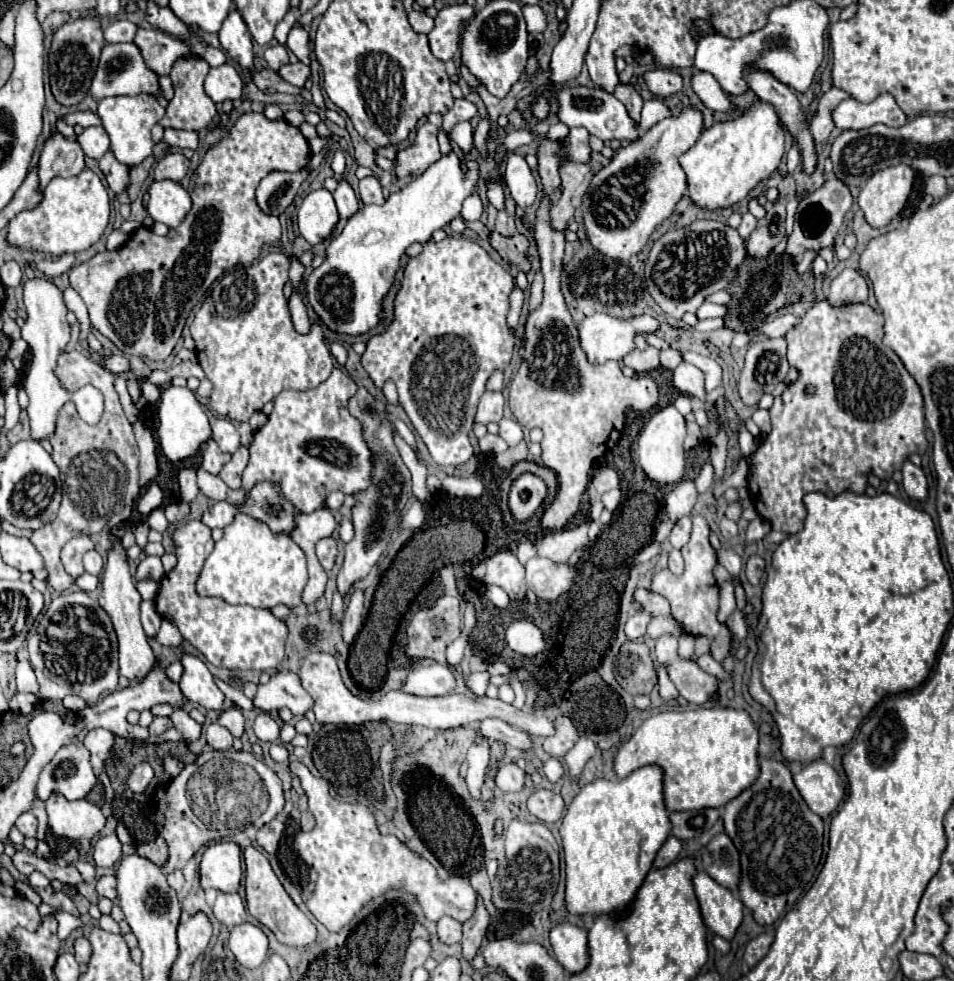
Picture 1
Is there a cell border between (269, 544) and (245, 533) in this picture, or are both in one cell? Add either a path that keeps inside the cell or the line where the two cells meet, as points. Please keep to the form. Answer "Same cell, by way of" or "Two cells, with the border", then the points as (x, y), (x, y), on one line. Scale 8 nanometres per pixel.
Same cell, by way of (257, 543)

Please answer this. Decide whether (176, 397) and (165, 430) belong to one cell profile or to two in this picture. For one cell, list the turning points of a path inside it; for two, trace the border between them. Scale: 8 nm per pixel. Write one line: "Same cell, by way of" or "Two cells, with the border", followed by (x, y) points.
Same cell, by way of (173, 414)

